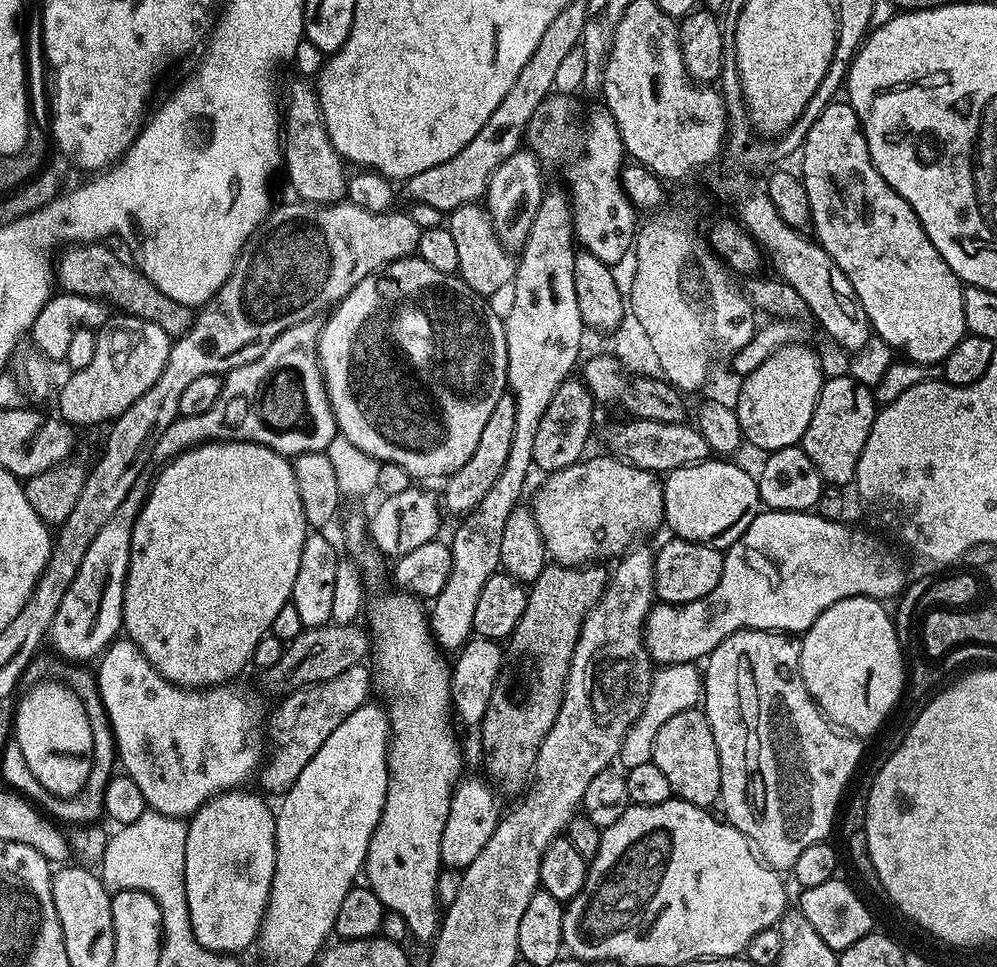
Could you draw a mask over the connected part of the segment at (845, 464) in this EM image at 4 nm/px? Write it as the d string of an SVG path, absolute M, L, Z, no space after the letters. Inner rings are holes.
M829 375L825 379L802 441L806 458L818 466L818 474L825 485L845 486L855 481L858 458L862 454L862 446L866 446L866 438L870 438L870 426L874 426L877 411L873 389L856 381L854 376Z

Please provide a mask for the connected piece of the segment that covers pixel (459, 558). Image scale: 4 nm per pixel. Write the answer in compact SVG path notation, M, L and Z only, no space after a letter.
M563 187L545 191L542 206L538 214L534 214L534 222L530 226L530 234L526 234L524 247L519 249L516 265L516 279L510 285L512 292L512 309L508 316L503 317L504 333L506 334L506 354L508 355L508 387L507 391L514 398L514 442L510 446L510 455L506 457L506 466L502 466L502 474L498 474L498 482L490 486L486 498L478 502L459 521L456 533L450 539L452 565L450 576L446 578L446 586L442 586L442 594L438 594L430 604L430 623L432 635L436 637L441 649L459 650L468 643L473 635L474 609L478 603L478 594L482 594L482 586L486 586L486 578L490 578L500 568L502 558L502 530L506 530L506 518L518 506L520 495L524 492L524 483L528 480L528 471L534 465L534 434L538 434L538 425L542 423L542 414L546 414L546 406L550 406L550 398L564 380L577 371L580 356L580 343L584 340L586 327L582 314L578 310L578 296L575 293L574 262L577 249L574 247L572 231L572 202Z

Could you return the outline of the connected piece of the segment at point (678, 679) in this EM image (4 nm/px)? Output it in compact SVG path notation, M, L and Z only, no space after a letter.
M665 664L657 667L652 674L650 694L646 694L646 702L642 706L642 714L626 730L626 738L622 738L622 746L618 757L625 769L652 763L654 754L654 738L658 738L658 730L674 714L682 714L682 710L690 710L701 703L704 694L704 677L696 664Z

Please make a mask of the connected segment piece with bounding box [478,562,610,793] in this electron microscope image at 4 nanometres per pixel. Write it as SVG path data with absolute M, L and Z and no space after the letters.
M552 562L528 588L526 610L522 610L518 626L508 636L503 649L505 665L494 682L490 702L478 725L487 779L500 780L501 789L519 793L531 777L538 750L546 734L550 734L554 718L558 718L564 683L584 619L608 587L609 575L609 569L596 562L587 566Z

